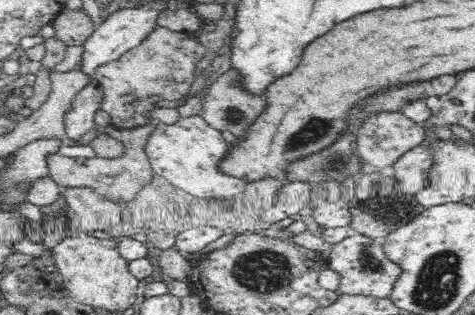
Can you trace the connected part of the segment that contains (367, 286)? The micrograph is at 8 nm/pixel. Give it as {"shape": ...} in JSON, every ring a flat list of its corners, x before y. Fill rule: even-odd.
{"shape":[[356,232,349,233,349,236,340,244,332,246,332,252,328,254,327,267,340,275,339,289,343,294,372,296,374,298,389,298,400,272,399,266,385,257,381,241]]}

